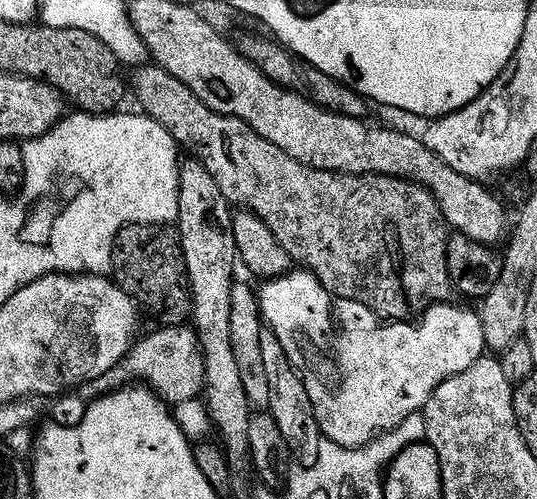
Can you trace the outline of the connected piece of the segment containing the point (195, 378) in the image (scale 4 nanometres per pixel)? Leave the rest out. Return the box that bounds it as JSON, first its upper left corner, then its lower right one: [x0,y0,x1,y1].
[81,325,205,405]

